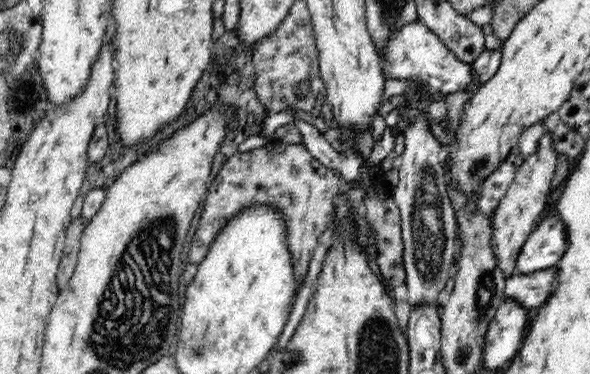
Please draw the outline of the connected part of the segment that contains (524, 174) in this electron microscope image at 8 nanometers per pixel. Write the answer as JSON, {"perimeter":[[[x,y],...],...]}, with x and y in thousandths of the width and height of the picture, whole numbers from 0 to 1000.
{"perimeter":[[[922,356],[912,409],[890,422],[888,436],[876,452],[869,487],[832,575],[834,628],[831,628],[829,658],[839,711],[851,727],[858,749],[871,735],[885,733],[878,719],[878,682],[881,682],[881,666],[890,655],[890,644],[897,639],[917,588],[917,570],[925,548],[929,519],[939,519],[932,503],[932,484],[939,468],[942,420],[944,412],[937,406],[934,390],[934,366],[931,366],[931,356]]]}

